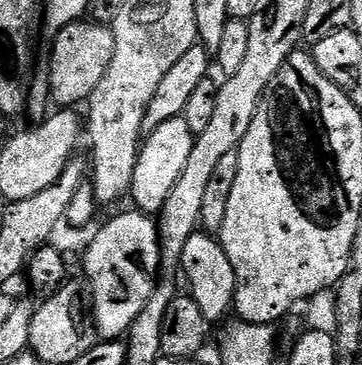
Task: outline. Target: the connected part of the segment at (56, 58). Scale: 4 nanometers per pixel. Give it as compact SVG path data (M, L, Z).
M83 18L61 28L53 37L54 49L50 52L50 99L59 109L70 110L74 104L85 105L100 86L112 58L116 54L116 38L110 24L99 24L90 18Z

